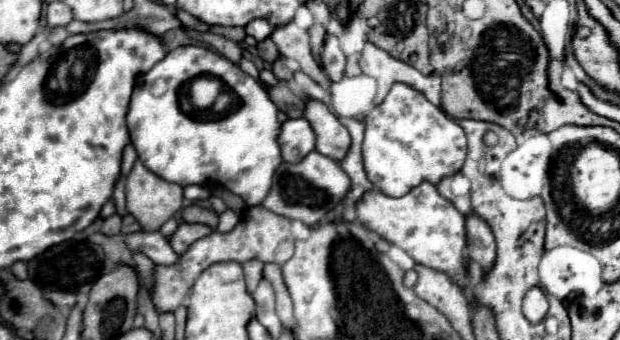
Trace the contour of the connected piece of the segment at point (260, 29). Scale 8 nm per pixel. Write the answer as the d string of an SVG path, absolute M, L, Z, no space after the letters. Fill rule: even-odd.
M253 19L249 25L245 25L245 31L255 37L257 41L263 41L269 37L269 33L273 31L273 27L267 23L267 21L261 21L261 19Z

